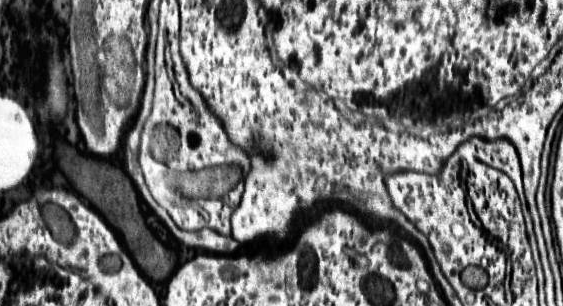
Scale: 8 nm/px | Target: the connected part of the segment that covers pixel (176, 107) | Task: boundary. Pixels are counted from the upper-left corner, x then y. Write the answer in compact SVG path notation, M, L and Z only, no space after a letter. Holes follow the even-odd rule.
M160 34L155 49L155 89L151 115L145 123L143 137L141 137L141 147L139 147L139 163L141 163L143 175L145 175L145 183L151 191L151 195L153 195L153 199L175 219L177 227L181 227L185 231L197 231L197 229L209 227L209 229L213 229L221 235L231 235L231 213L235 211L235 207L241 201L243 181L239 181L227 193L211 195L215 199L191 199L187 195L197 195L199 187L197 187L197 191L193 191L193 187L187 187L187 183L183 183L185 181L185 171L191 171L191 169L197 169L197 167L203 169L207 166L220 166L225 165L225 163L227 165L239 165L241 169L251 169L249 155L247 155L247 151L243 151L241 147L231 143L231 139L227 137L227 133L225 133L221 121L217 119L217 115L213 115L209 111L209 107L203 101L201 94L192 87L181 57L175 58L175 78L179 82L183 97L189 99L189 105L181 105L175 98L173 84L166 70L166 46L167 38ZM171 171L175 171L177 183L173 183ZM177 185L179 187L183 185L185 191L181 193L177 189Z

